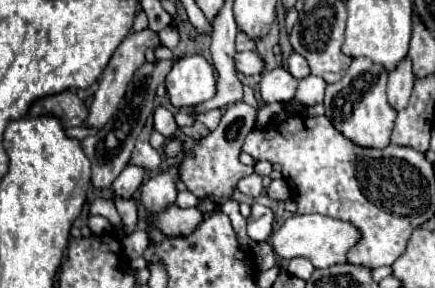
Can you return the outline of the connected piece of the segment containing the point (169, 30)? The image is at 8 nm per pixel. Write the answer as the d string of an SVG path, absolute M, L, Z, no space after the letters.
M169 25L169 27L161 29L161 31L159 31L159 39L163 41L163 45L165 45L165 47L175 49L175 47L177 47L177 43L179 43L179 31L177 31L177 27Z

